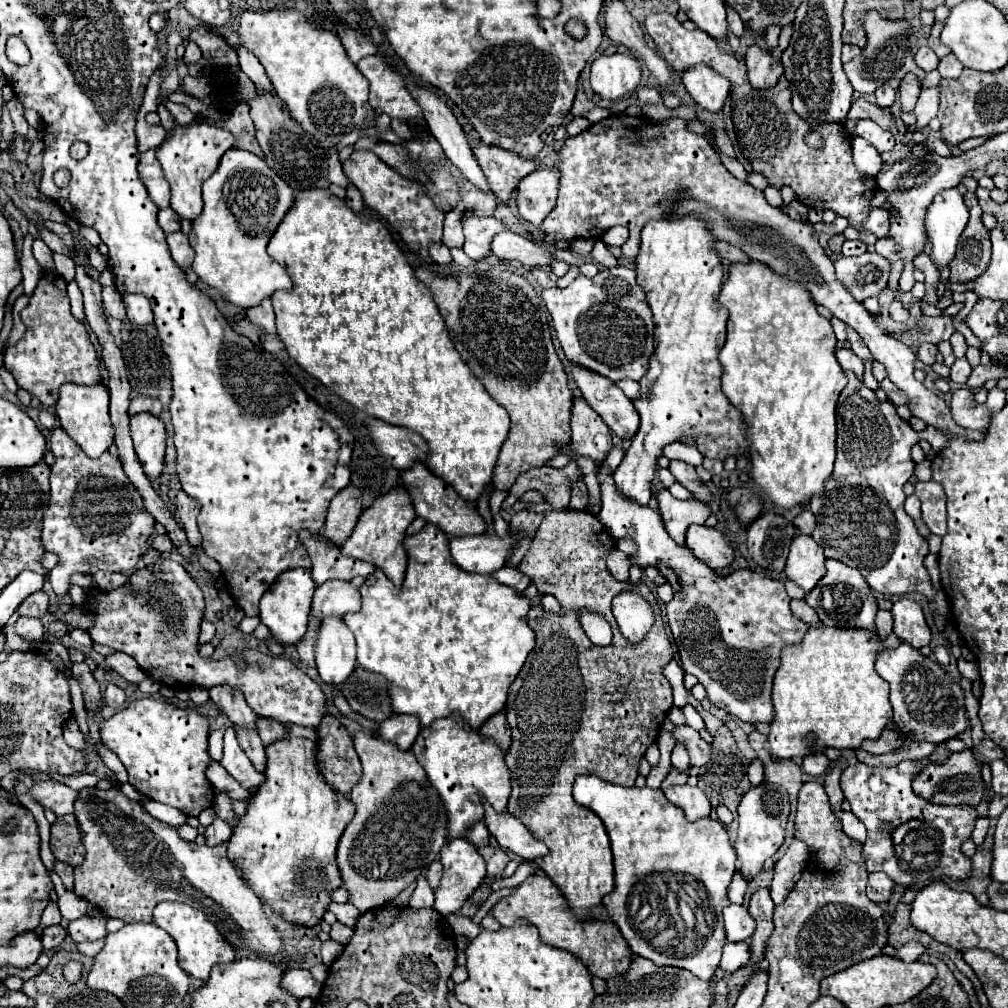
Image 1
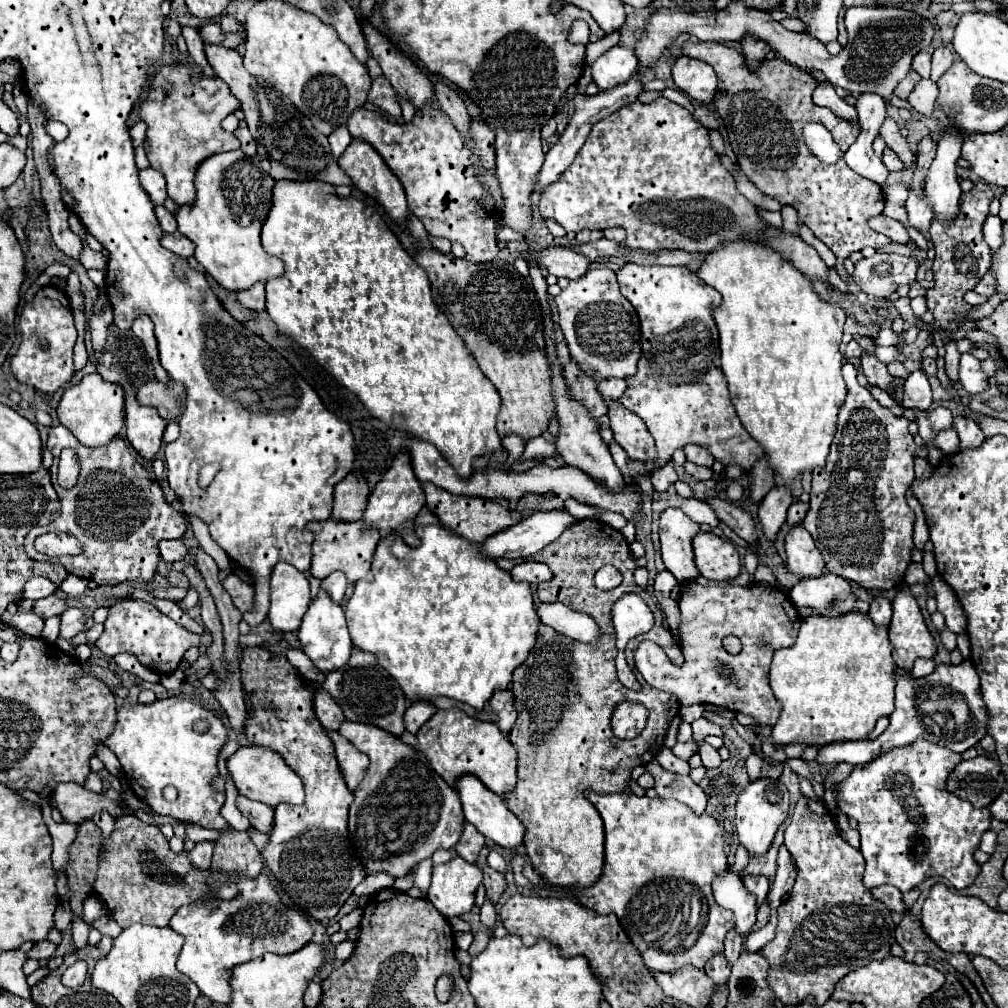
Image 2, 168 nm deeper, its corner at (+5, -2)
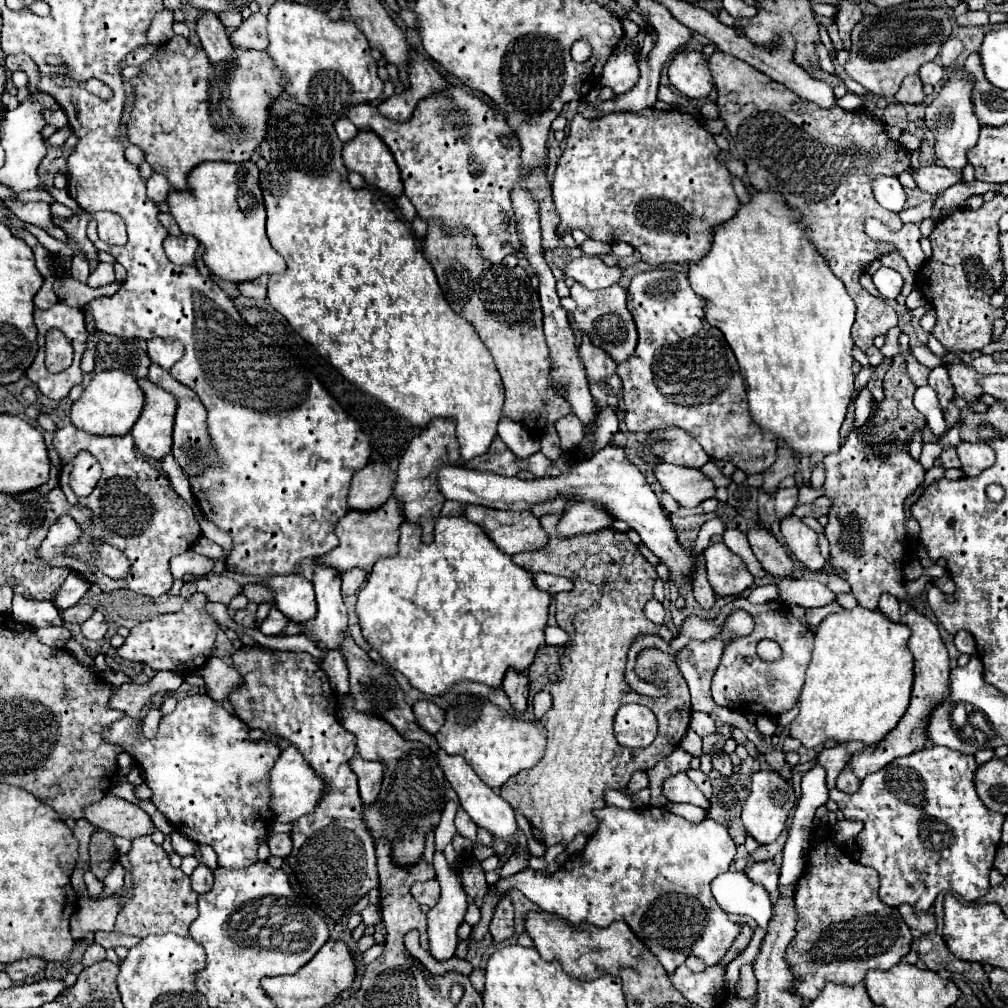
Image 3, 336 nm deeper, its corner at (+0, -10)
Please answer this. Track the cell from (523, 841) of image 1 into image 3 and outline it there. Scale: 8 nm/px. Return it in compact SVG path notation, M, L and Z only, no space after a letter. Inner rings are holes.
M438 750L438 764L440 764L440 768L444 770L446 780L448 780L448 782L452 784L452 788L456 790L462 808L466 810L466 814L468 814L480 828L486 828L492 836L506 838L506 840L512 840L512 838L516 836L518 826L516 826L514 810L510 808L510 804L504 802L502 796L500 796L496 790L488 788L488 786L478 778L478 774L468 766L468 762L466 762L462 756L448 756L444 750Z

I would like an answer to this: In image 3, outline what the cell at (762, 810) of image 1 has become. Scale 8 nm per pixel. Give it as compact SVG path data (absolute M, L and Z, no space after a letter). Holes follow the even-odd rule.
M770 770L754 772L752 774L752 792L742 808L742 822L748 830L748 834L754 836L760 844L770 844L784 830L788 812L794 804L796 804L796 796L794 796L792 784L786 782L778 772L770 772Z

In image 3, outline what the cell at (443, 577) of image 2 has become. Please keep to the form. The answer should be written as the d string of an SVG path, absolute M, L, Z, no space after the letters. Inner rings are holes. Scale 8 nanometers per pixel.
M464 516L440 518L434 530L434 542L422 542L418 524L402 524L400 552L378 560L358 594L356 614L362 636L380 652L390 668L402 672L414 688L438 696L460 680L482 682L498 688L508 668L524 672L540 644L548 620L552 596L538 590L534 574L512 562L512 556L500 552L488 534Z

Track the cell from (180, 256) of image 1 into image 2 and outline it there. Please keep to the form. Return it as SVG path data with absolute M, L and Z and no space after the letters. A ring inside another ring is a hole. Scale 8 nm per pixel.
M173 232L173 234L165 234L161 238L161 246L165 246L167 250L171 250L173 254L179 254L181 258L189 258L195 250L195 244L185 238L181 232Z

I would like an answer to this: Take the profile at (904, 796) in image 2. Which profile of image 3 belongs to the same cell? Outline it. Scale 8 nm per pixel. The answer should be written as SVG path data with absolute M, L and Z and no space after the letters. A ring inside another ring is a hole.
M930 746L930 748L924 748L924 750L914 752L910 756L896 758L890 764L886 764L882 770L868 774L862 780L862 786L860 786L860 790L856 794L846 794L846 792L840 792L840 790L830 790L830 800L834 800L838 804L838 808L844 812L844 818L846 820L858 820L858 822L864 824L862 832L856 836L856 842L860 844L860 850L862 850L860 864L870 866L870 868L874 868L878 872L878 876L880 876L880 900L884 904L894 906L894 908L898 908L900 904L910 904L912 908L926 912L926 910L930 910L930 906L934 904L934 900L936 900L936 896L940 892L950 890L954 894L962 896L966 902L974 902L974 900L982 898L990 890L988 874L992 870L992 862L994 862L996 848L1000 846L1000 832L1002 832L1004 816L1000 812L988 810L982 804L982 800L978 798L978 792L976 792L976 786L974 786L974 772L976 772L976 768L978 768L978 764L974 760L974 754L960 754L960 752L950 750L950 748L944 748L944 746Z

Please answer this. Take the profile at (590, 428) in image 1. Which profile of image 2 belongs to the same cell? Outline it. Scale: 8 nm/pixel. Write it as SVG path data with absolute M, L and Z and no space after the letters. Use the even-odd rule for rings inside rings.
M573 360L563 368L563 376L565 376L569 396L579 404L583 404L593 416L593 420L599 420L601 416L607 414L607 404L599 394L597 384L589 376L585 376Z

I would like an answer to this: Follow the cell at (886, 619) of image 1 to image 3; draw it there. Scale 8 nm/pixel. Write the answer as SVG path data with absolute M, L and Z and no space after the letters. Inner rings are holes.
M884 594L882 598L880 598L880 604L878 604L878 608L890 618L890 620L896 620L896 622L900 622L900 602L896 600L896 596L892 596L892 594Z

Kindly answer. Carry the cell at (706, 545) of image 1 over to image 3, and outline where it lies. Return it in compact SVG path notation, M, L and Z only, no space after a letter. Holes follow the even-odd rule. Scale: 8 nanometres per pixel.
M710 544L704 552L704 564L716 596L734 596L754 586L754 576L726 544Z

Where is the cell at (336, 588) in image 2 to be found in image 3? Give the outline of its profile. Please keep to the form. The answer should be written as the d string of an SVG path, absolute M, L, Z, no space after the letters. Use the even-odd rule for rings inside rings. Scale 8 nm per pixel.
M352 568L342 574L342 594L350 596L360 590L360 586L366 582L368 572L360 572L360 568Z

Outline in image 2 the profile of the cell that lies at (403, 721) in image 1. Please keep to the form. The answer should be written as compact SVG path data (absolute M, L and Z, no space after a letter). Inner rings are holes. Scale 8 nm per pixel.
M415 702L415 704L411 704L407 710L405 710L405 730L407 732L411 732L411 734L415 734L433 714L435 714L435 706L433 704L427 704L427 702Z

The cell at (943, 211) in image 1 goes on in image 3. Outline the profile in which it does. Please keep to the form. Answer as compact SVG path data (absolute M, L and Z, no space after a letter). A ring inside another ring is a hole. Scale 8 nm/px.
M964 68L952 70L950 78L942 86L940 94L934 98L930 106L926 106L926 120L924 124L928 130L932 130L936 138L936 156L946 164L946 168L958 168L962 170L966 160L966 152L978 142L978 132L980 132L980 122L976 120L974 104L972 104L972 78Z

